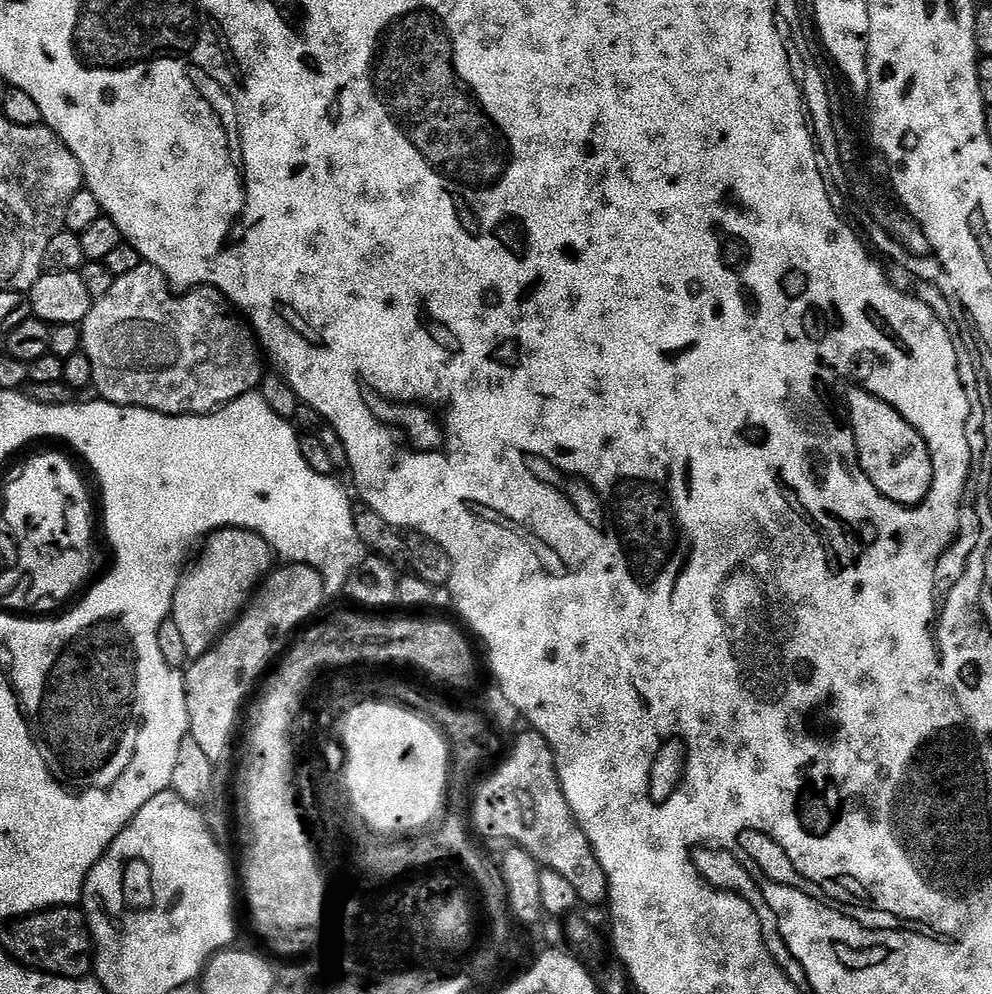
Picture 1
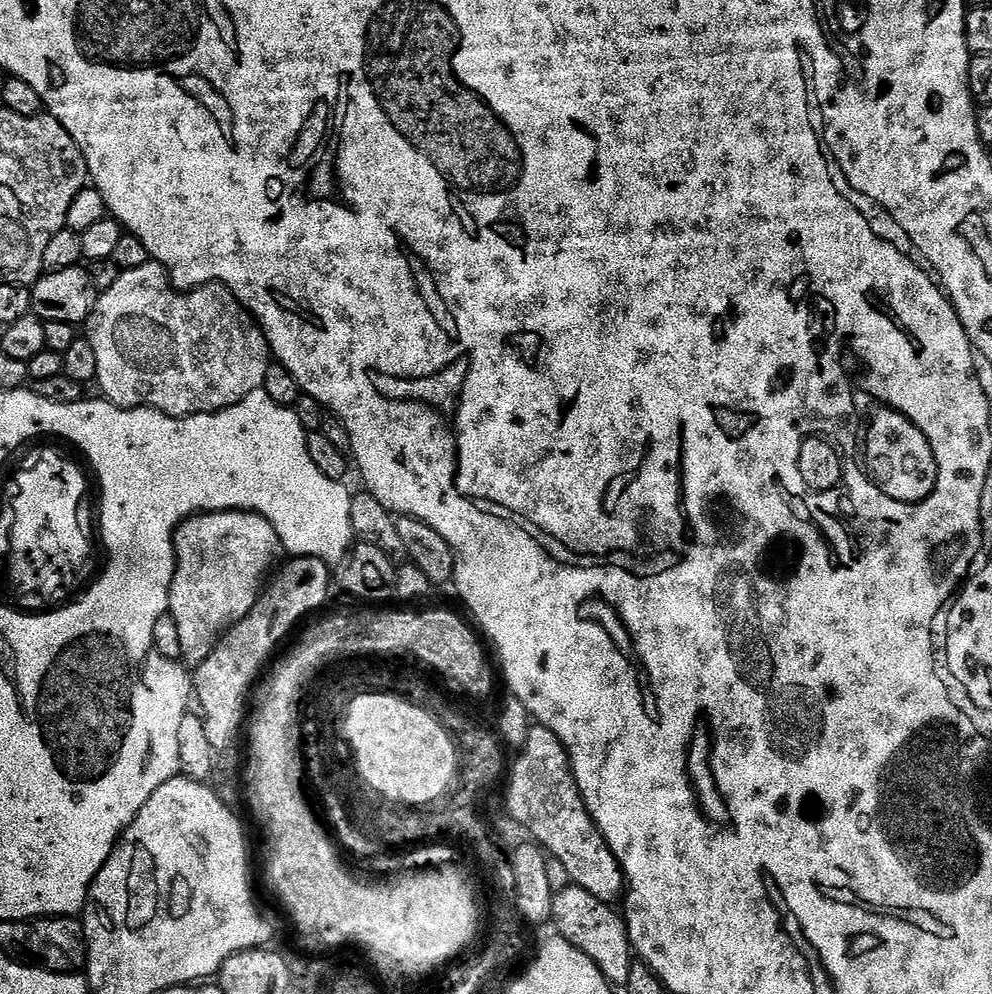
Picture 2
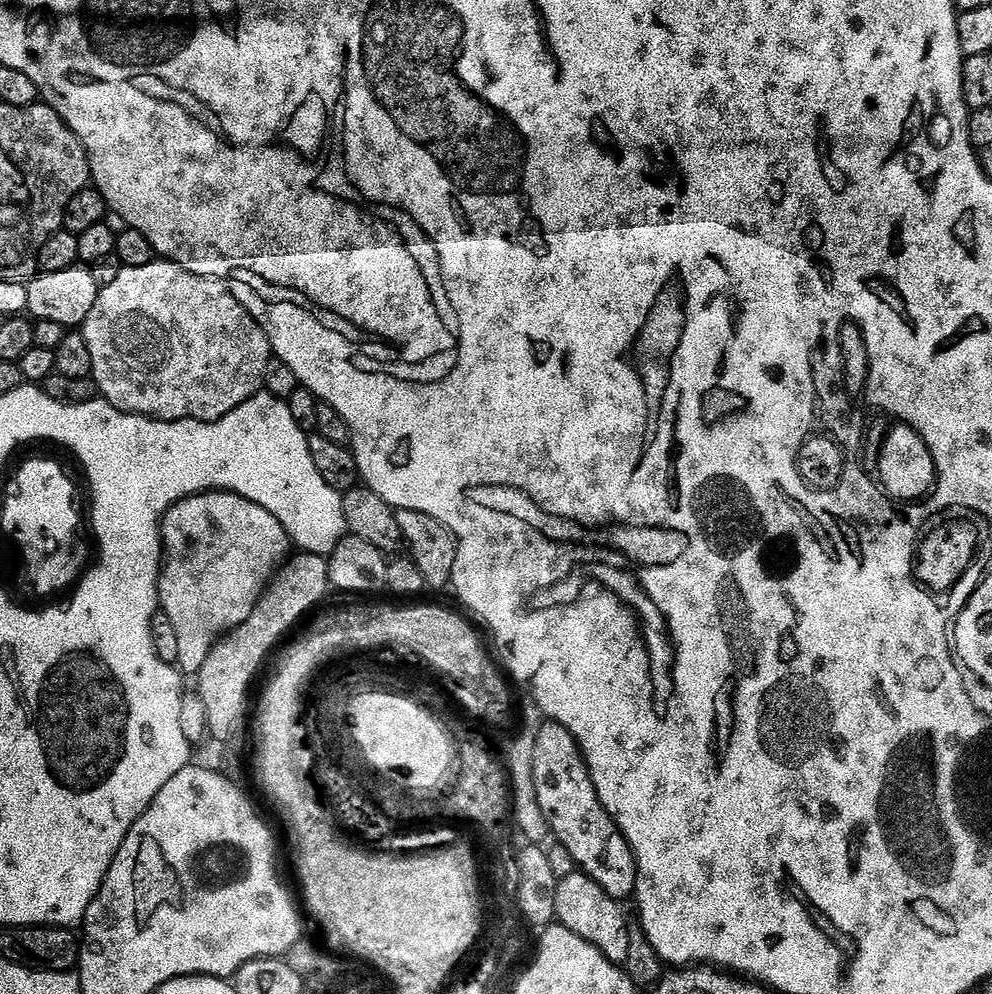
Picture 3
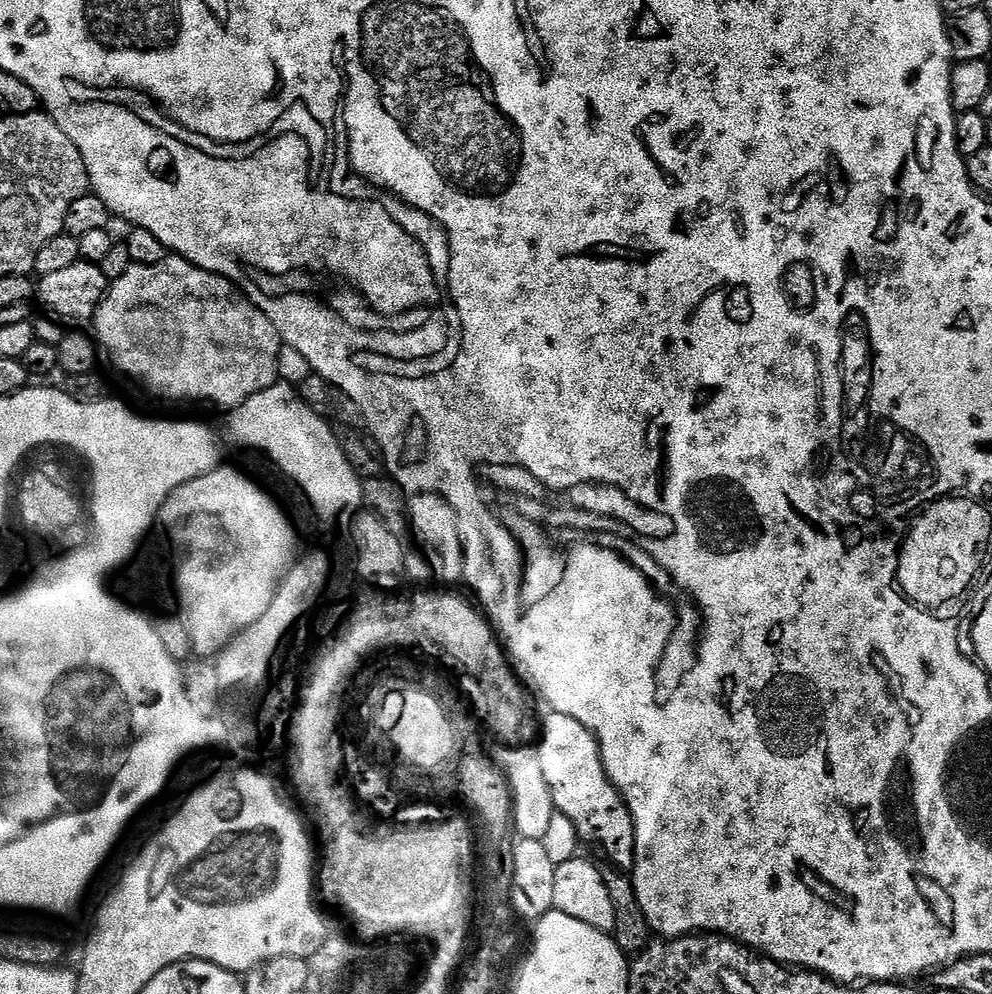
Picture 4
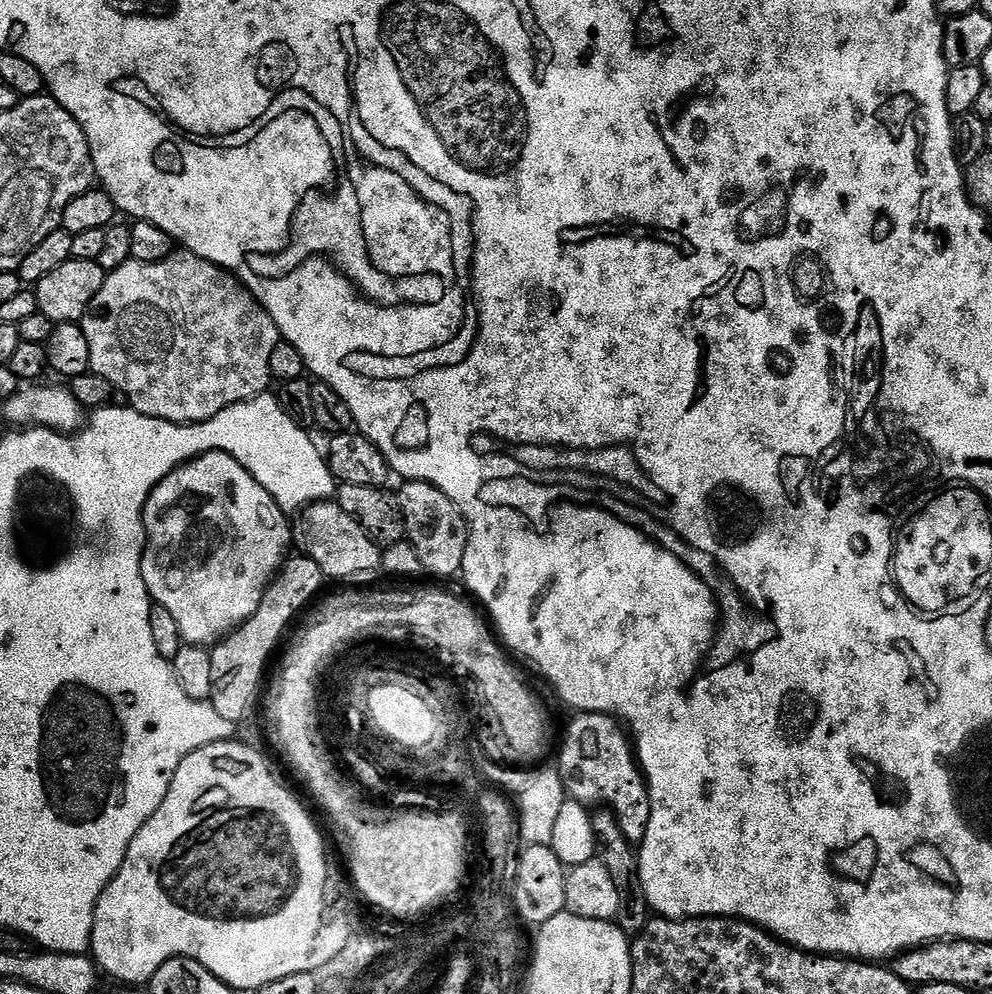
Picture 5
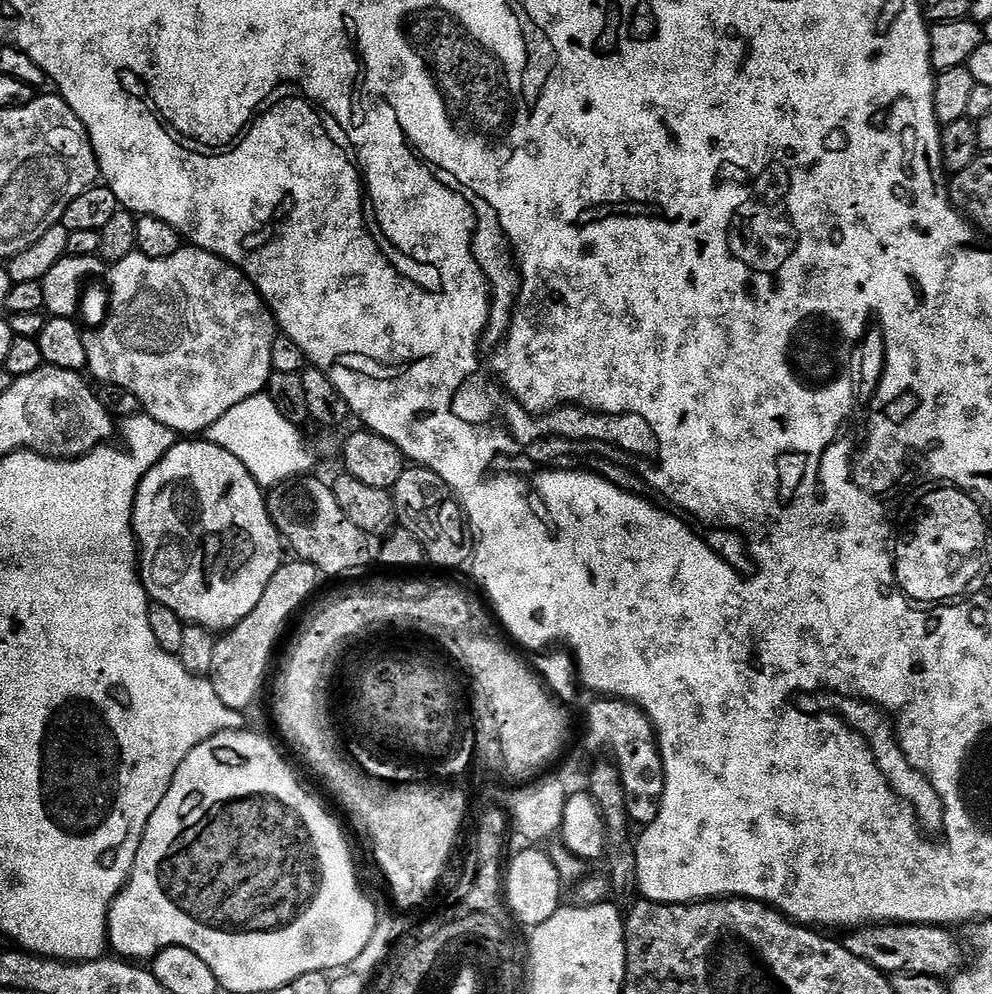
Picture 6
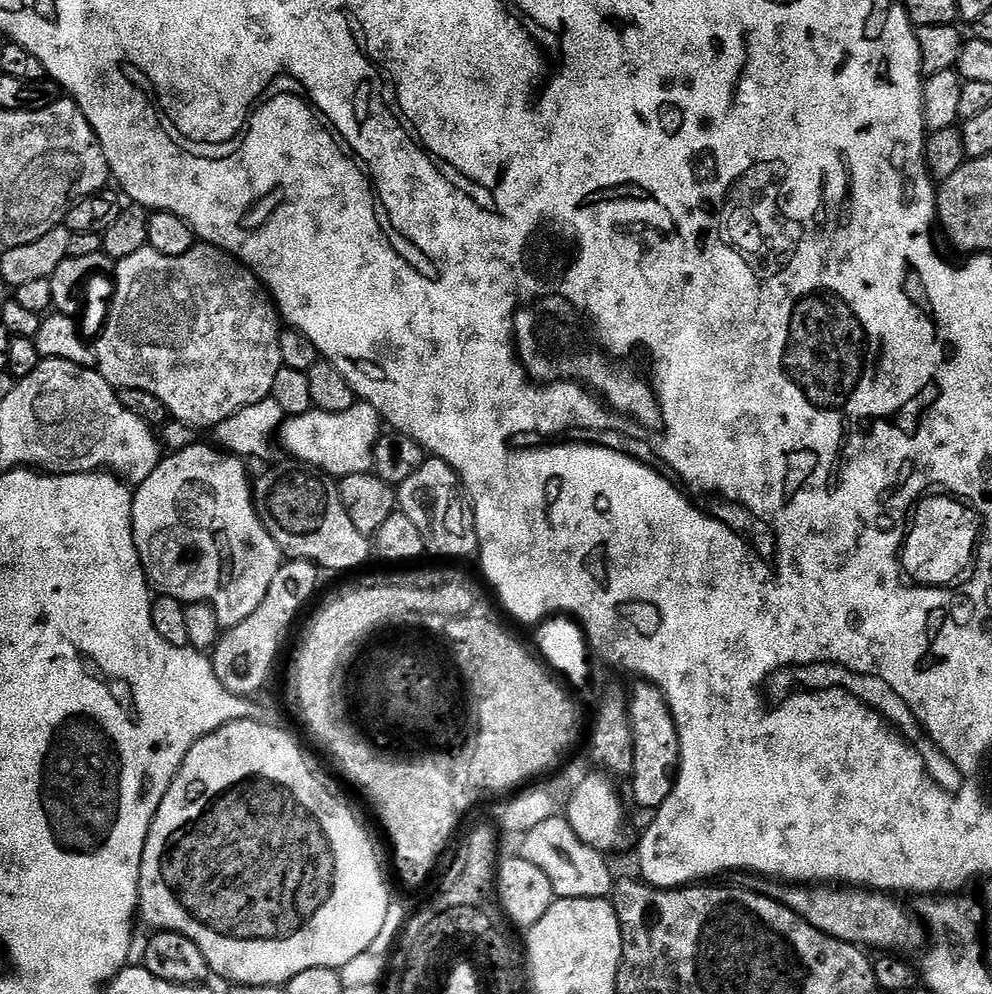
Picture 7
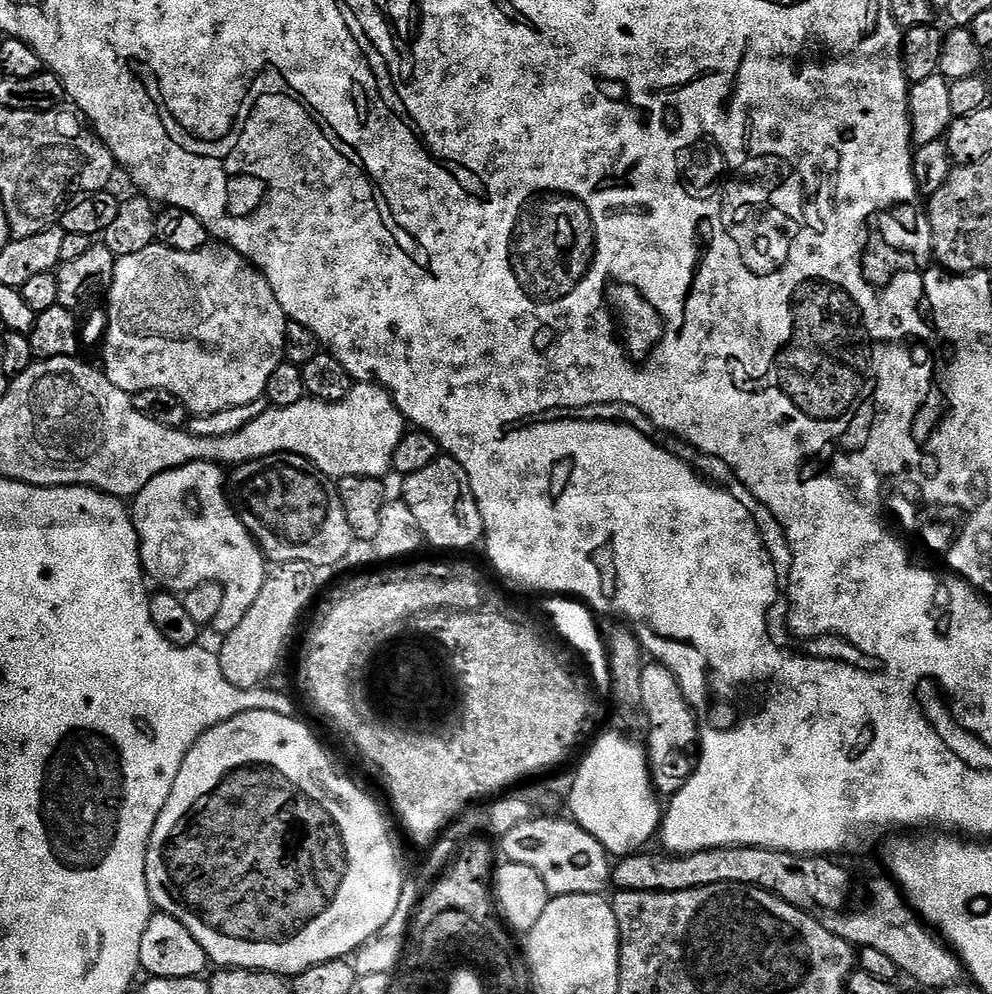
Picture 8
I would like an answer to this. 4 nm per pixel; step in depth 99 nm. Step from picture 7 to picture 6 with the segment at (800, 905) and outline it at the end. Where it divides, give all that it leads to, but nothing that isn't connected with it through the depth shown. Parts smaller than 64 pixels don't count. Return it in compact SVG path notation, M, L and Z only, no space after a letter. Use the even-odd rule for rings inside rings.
M873 924L849 931L842 943L850 954L870 962L870 966L885 974L909 972L948 978L966 964L965 945L952 932L955 931L939 924Z

